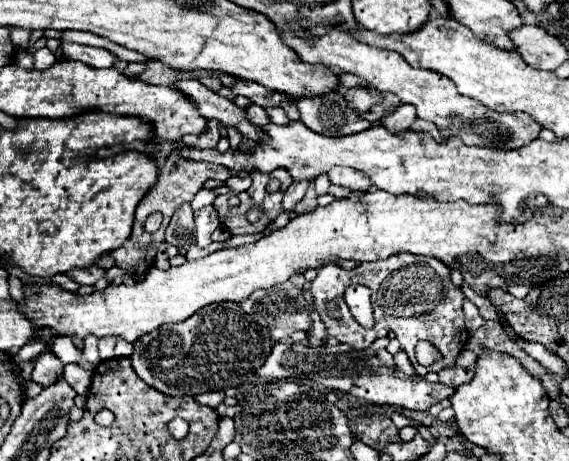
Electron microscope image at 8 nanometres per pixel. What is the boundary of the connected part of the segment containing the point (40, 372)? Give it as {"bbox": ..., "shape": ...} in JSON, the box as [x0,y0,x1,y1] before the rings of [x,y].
{"bbox":[32,352,64,386],"shape":[[[42,352],[38,356],[38,362],[34,366],[32,372],[32,380],[42,384],[42,386],[50,386],[52,382],[56,382],[64,372],[64,364],[58,360],[58,356],[54,352]]]}

